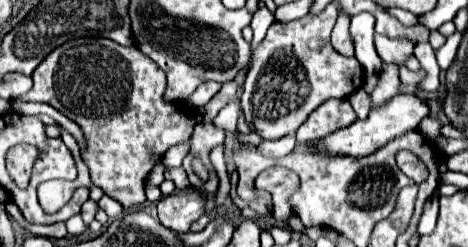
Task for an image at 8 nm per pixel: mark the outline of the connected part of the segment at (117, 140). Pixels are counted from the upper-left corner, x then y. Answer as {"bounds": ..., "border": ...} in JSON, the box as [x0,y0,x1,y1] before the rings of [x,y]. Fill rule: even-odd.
{"bounds":[19,38,195,208],"border":[[[85,38],[85,40],[69,40],[69,44],[61,44],[61,48],[55,48],[39,66],[37,66],[37,72],[33,72],[33,88],[19,96],[21,102],[45,102],[45,104],[51,104],[53,108],[57,108],[61,114],[65,114],[67,118],[71,118],[73,122],[77,122],[87,138],[87,148],[81,152],[81,158],[85,160],[85,164],[89,166],[89,172],[91,172],[91,182],[95,186],[99,186],[107,196],[115,198],[117,202],[123,204],[123,208],[131,208],[131,206],[139,206],[145,202],[145,176],[151,172],[153,168],[153,158],[155,156],[163,156],[171,146],[187,140],[191,134],[193,134],[193,126],[195,126],[195,120],[181,112],[177,106],[171,106],[169,100],[165,100],[165,72],[161,72],[157,68],[157,64],[153,64],[153,60],[149,60],[141,50],[137,50],[135,46],[121,46],[113,40],[107,40],[107,38]]]}

